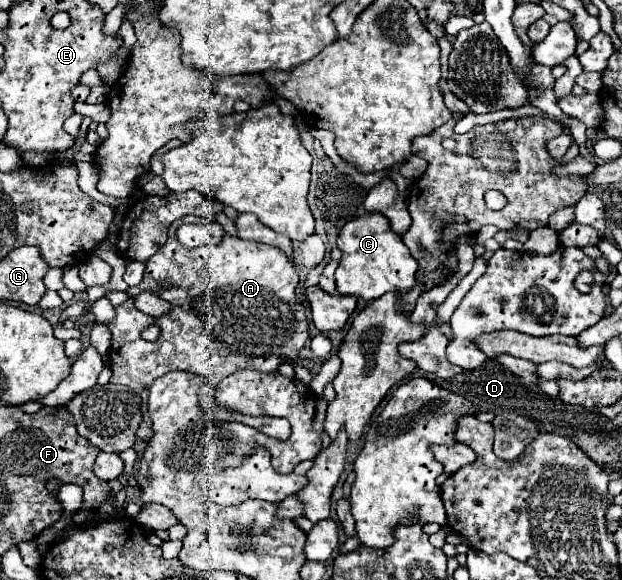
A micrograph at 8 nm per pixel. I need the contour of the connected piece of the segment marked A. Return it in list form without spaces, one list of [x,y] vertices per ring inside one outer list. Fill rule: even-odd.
[[[188,215],[170,225],[168,241],[146,261],[142,283],[128,289],[128,301],[116,309],[116,319],[108,327],[112,333],[112,383],[126,385],[142,397],[142,423],[136,431],[136,439],[144,443],[154,435],[146,407],[150,381],[168,371],[186,371],[204,381],[218,379],[218,383],[238,369],[278,371],[280,363],[298,355],[310,337],[306,309],[296,297],[300,279],[294,263],[282,251],[270,245],[242,241],[228,233],[222,237],[220,245],[190,251],[176,239],[176,229],[182,223],[206,223],[206,219]],[[160,281],[168,281],[170,289],[158,289]],[[144,289],[150,289],[160,299],[168,301],[172,305],[170,313],[150,317],[136,309],[134,297]],[[184,309],[190,313],[188,317],[180,313]],[[148,325],[162,325],[162,335],[154,343],[140,337],[142,329]]]

